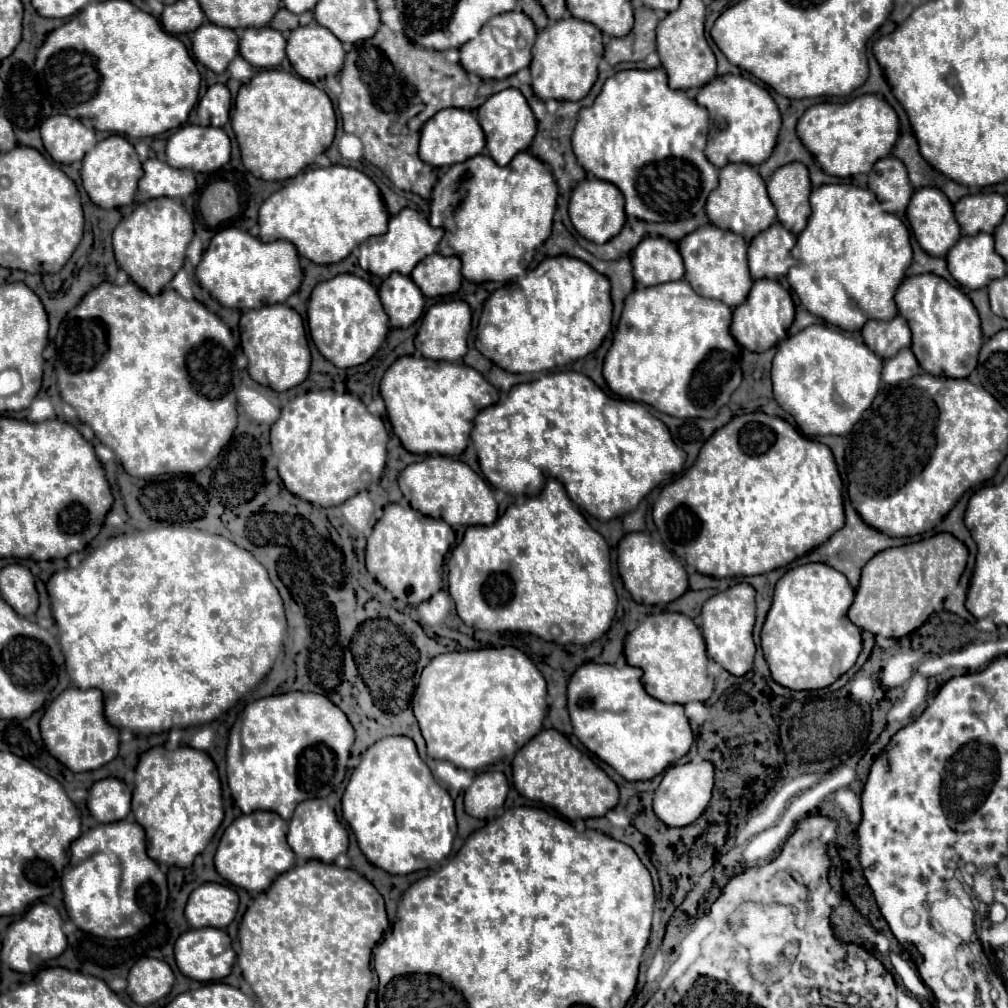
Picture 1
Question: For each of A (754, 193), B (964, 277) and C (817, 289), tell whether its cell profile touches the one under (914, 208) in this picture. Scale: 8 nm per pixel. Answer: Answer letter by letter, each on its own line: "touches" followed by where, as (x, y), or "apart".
A: apart
B: touches (953, 245)
C: touches (908, 227)

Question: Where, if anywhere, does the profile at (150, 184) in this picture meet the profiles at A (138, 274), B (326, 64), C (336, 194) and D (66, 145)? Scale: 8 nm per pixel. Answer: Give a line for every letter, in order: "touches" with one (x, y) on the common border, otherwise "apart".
A: touches (168, 197)
B: apart
C: apart
D: apart

